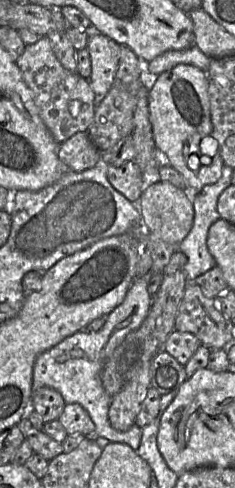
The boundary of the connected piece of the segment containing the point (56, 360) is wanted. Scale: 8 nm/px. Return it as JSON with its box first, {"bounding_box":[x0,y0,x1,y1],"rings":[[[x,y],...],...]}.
{"bounding_box":[33,272,152,450],"rings":[[[152,272],[147,277],[135,279],[124,300],[106,317],[104,326],[97,332],[79,331],[66,337],[56,346],[40,354],[33,366],[33,392],[41,387],[50,387],[58,391],[66,404],[80,404],[89,414],[95,425],[94,435],[110,442],[119,442],[137,450],[141,442],[141,428],[133,424],[125,431],[114,429],[108,419],[108,411],[112,397],[102,385],[101,372],[105,360],[122,343],[125,337],[139,328],[151,307],[151,295],[148,283]]]}

